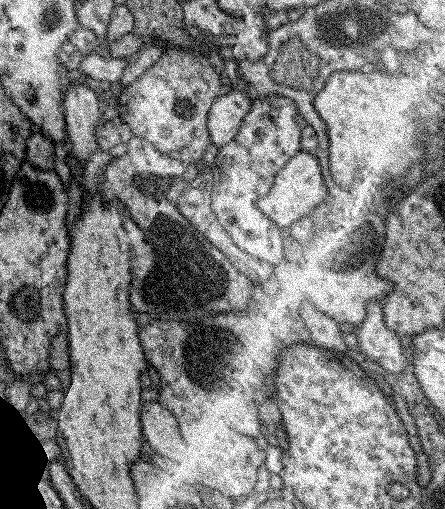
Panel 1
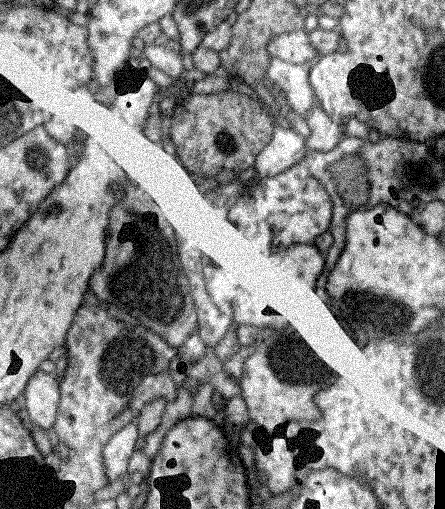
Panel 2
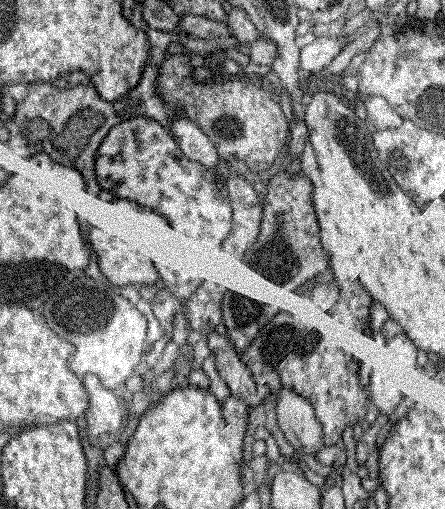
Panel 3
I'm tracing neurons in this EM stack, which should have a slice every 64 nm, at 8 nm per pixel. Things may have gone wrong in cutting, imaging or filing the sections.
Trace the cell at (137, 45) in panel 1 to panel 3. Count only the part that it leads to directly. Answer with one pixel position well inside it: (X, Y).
(261, 54)

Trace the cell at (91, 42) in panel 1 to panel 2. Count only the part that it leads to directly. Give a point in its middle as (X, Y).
(168, 26)

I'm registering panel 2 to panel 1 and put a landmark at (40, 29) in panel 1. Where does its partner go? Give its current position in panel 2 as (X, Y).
(146, 1)

